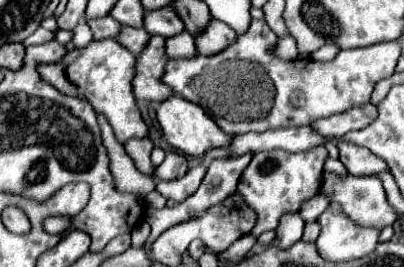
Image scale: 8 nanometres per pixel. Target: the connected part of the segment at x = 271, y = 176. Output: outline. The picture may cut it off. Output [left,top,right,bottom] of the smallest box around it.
[237,146,329,236]

